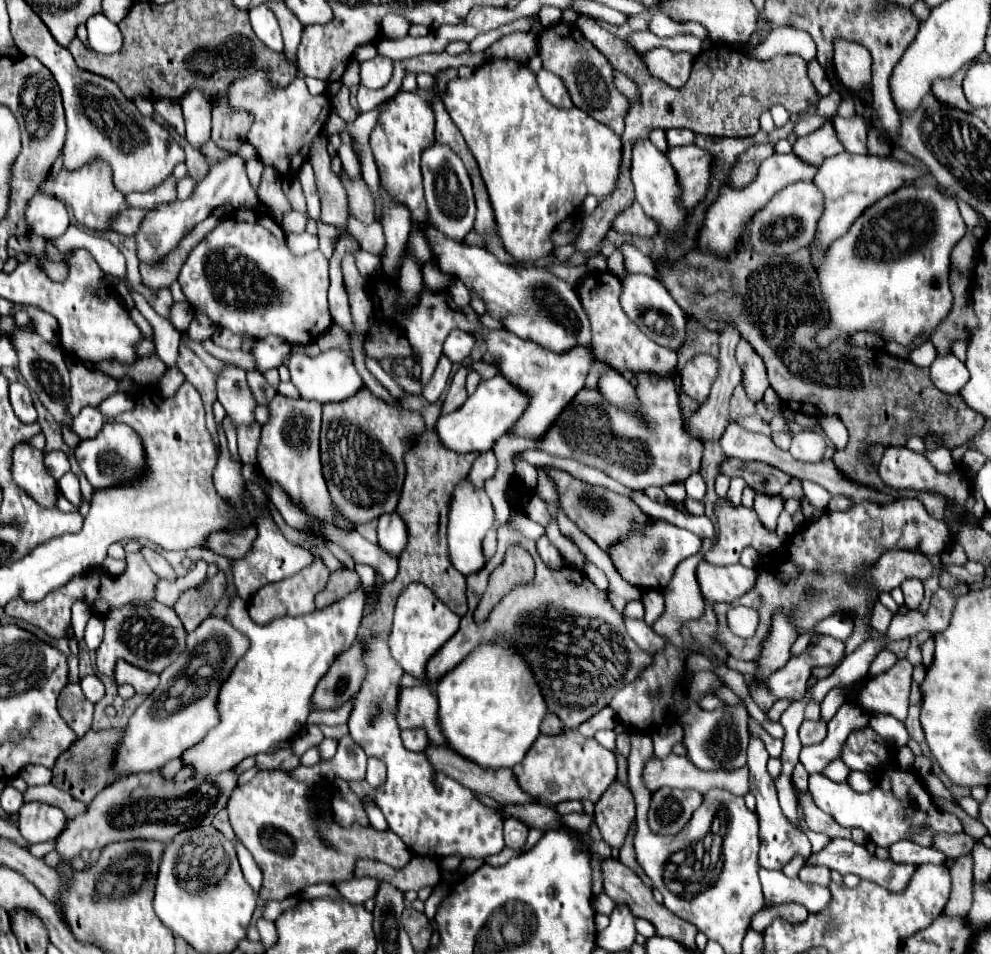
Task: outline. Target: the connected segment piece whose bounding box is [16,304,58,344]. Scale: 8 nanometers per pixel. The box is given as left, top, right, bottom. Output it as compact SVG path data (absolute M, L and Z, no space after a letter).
M18 304L16 310L20 310L20 308L24 308L30 316L36 318L36 330L40 336L44 336L44 340L48 340L52 344L58 342L58 320L52 314L46 314L34 306L20 306Z

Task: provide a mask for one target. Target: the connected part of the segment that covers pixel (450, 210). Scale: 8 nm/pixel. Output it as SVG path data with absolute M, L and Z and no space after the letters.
M432 144L422 154L422 176L424 176L424 194L428 204L430 226L440 230L452 240L462 240L474 228L474 218L476 218L472 182L464 168L464 162L452 150L448 150L448 146Z

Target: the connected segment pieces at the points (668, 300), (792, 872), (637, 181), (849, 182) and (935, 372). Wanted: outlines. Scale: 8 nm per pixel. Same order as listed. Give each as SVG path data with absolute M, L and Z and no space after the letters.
M626 274L624 278L620 278L620 284L622 284L620 304L626 316L656 344L670 348L670 350L680 350L680 346L688 338L686 336L686 316L684 316L684 310L676 304L676 300L662 286L662 282L646 274Z
M796 856L796 858L792 858L792 860L782 868L782 872L784 872L788 878L796 878L798 872L800 872L800 866L804 866L804 858Z
M650 140L644 142L634 142L632 148L632 166L630 166L630 176L632 176L632 184L634 184L634 192L636 192L636 200L640 202L640 206L644 208L644 212L660 222L660 232L670 234L672 238L678 234L678 230L684 224L686 218L686 210L682 210L678 206L678 196L680 196L680 188L678 188L678 180L676 180L676 172L672 168L672 164L668 162L668 158L664 154L660 154L660 150L656 150L656 146L652 146Z
M840 152L832 158L826 158L820 166L818 172L814 176L814 186L824 194L824 212L820 216L820 222L816 226L816 234L812 244L808 246L812 252L812 246L830 246L832 240L840 238L840 234L844 234L850 224L874 202L878 202L880 198L888 196L892 190L898 190L902 184L910 184L916 178L926 176L926 170L916 168L916 166L908 166L902 162L896 162L892 156L854 156L848 152Z
M954 354L936 358L930 366L930 372L934 386L946 394L958 394L970 378L966 366Z

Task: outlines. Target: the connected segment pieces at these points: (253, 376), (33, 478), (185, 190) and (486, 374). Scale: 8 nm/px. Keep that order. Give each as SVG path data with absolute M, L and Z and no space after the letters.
M248 372L248 384L250 384L258 404L268 404L276 396L276 390L266 382L266 378L260 372Z
M20 442L14 448L12 458L14 458L12 472L16 484L22 486L42 506L54 508L56 494L60 494L60 490L58 490L58 482L48 474L44 466L44 452L30 446L28 442Z
M190 176L182 178L182 180L178 182L178 198L180 198L180 200L184 200L184 198L190 198L194 188L196 188L196 180L192 180Z
M480 360L480 362L472 362L472 364L470 364L470 368L472 368L472 370L476 370L476 372L480 372L484 380L486 380L486 378L494 378L494 376L498 374L496 366L492 366L492 364L484 362L484 360Z

